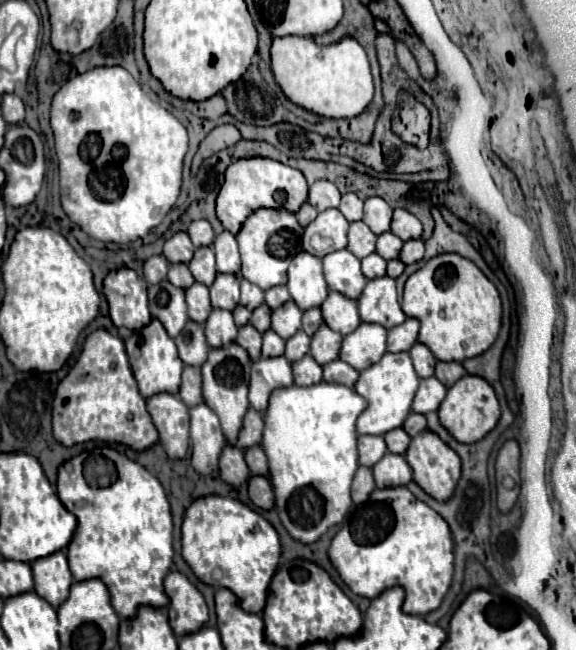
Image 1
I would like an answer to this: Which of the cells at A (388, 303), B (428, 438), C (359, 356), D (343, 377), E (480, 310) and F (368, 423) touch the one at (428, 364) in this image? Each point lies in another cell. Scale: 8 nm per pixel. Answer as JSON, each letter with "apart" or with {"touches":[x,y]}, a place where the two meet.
{"A":"apart","B":"apart","C":"apart","D":"apart","E":{"touches":[429,349]},"F":{"touches":[413,365]}}

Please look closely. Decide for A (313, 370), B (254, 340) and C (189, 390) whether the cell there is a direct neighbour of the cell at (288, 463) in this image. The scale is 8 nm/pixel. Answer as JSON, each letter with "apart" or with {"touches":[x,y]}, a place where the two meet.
{"A":{"touches":[308,385]},"B":"apart","C":"apart"}

